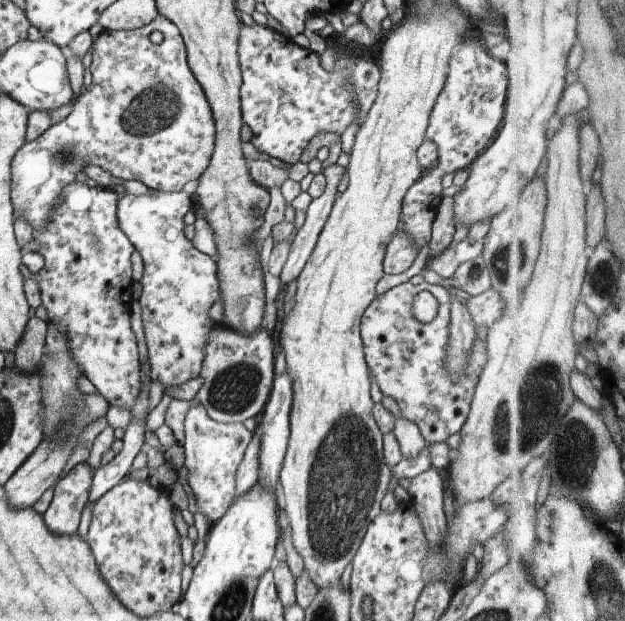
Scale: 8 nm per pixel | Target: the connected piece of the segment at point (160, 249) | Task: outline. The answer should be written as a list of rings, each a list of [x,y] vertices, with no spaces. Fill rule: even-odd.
[[[198,180],[189,182],[182,190],[163,193],[151,189],[148,194],[126,193],[116,204],[116,218],[120,228],[126,233],[134,248],[140,252],[144,263],[141,279],[143,286],[139,303],[142,309],[142,322],[150,361],[152,381],[158,381],[167,388],[180,386],[202,372],[206,347],[212,330],[220,324],[211,319],[209,311],[220,295],[218,270],[215,257],[198,250],[191,240],[184,236],[184,215],[193,208],[193,199]]]

